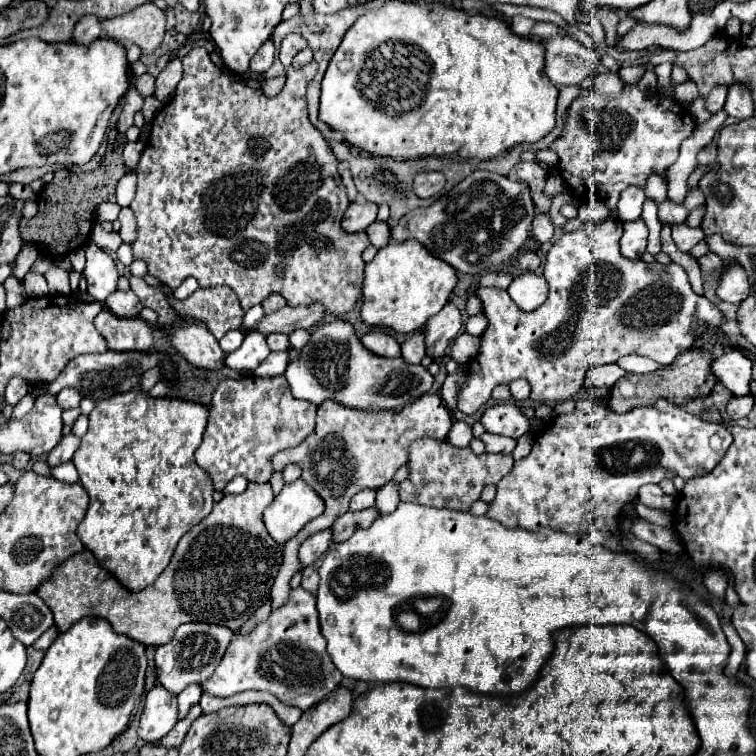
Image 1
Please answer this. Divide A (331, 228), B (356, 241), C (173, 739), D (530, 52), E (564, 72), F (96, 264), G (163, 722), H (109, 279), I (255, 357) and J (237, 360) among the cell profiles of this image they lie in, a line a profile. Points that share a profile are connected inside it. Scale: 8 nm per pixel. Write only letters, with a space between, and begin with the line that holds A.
A B
C
D
E
F H
G
I J

